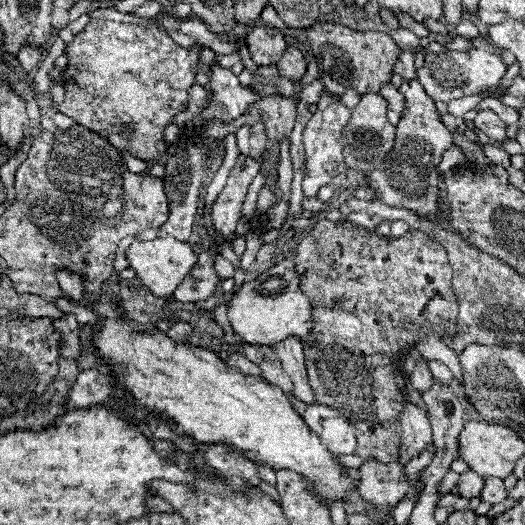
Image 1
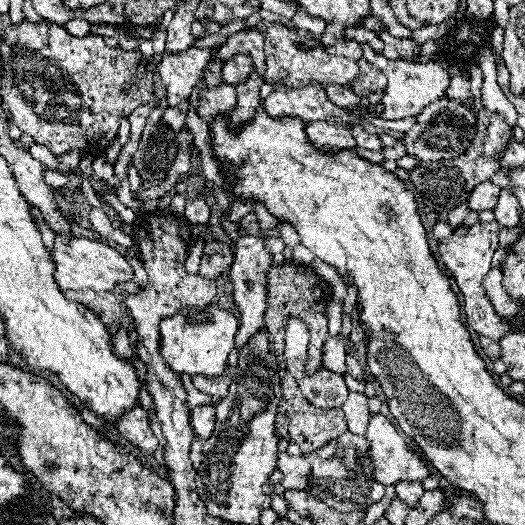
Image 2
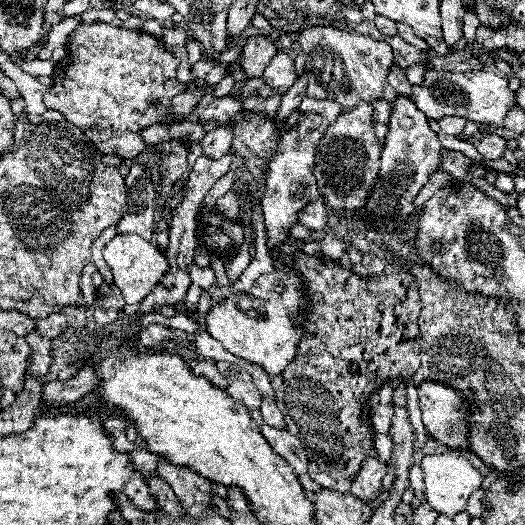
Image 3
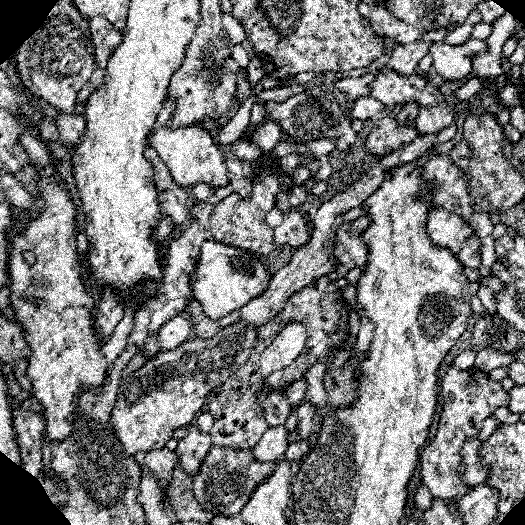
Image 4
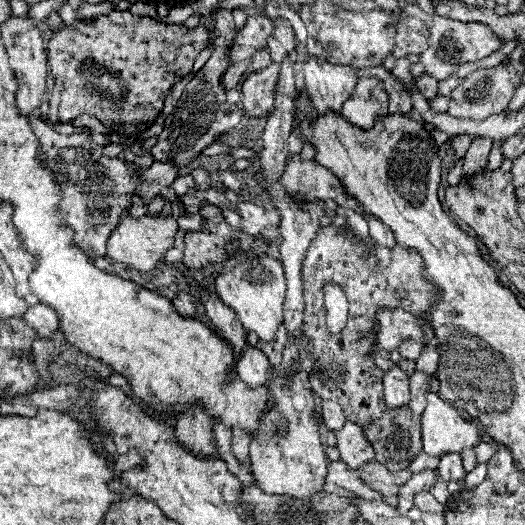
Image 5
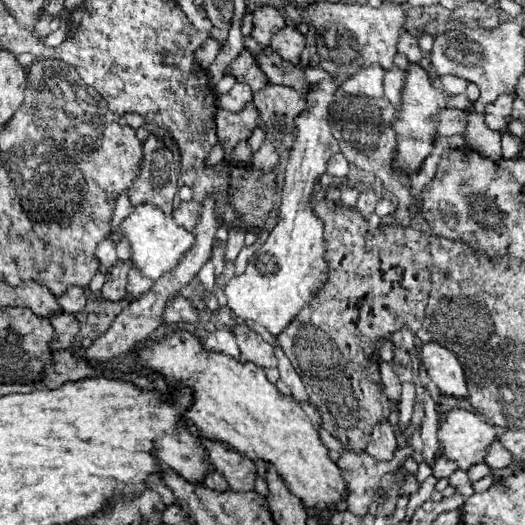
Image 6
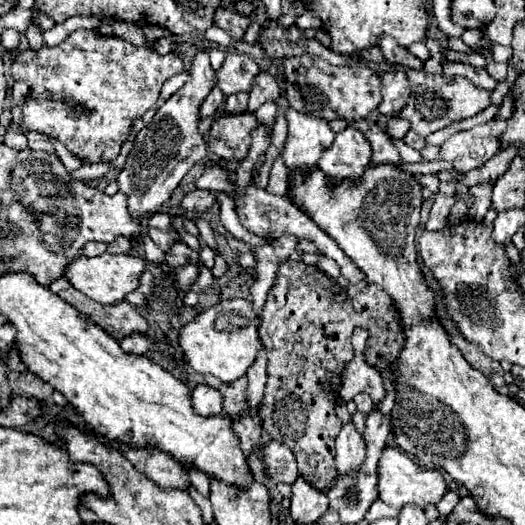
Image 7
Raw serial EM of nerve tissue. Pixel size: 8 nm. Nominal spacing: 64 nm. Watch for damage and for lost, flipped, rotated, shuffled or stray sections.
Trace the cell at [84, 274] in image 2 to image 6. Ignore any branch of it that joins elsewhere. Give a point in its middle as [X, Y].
[156, 242]

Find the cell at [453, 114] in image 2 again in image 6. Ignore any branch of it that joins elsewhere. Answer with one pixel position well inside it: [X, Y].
[498, 115]

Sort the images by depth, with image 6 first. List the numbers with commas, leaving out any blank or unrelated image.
6, 3, 1, 7, 5, 4, 2

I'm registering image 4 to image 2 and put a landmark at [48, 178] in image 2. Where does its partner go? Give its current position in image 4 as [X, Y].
[219, 51]

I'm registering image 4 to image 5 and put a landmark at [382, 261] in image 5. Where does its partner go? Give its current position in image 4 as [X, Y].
[350, 350]

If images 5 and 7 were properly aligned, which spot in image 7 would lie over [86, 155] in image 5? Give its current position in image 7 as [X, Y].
[45, 175]

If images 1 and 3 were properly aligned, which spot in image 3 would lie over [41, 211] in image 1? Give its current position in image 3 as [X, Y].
[17, 203]

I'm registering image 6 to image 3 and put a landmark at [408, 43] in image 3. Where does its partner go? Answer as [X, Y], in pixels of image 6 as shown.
[415, 0]

